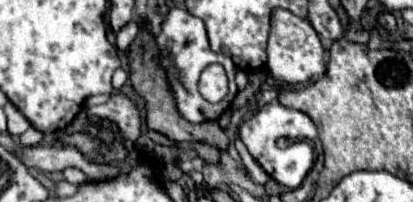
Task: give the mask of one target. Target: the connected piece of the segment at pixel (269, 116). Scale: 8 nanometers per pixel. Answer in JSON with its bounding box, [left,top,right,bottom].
[239,101,319,179]

